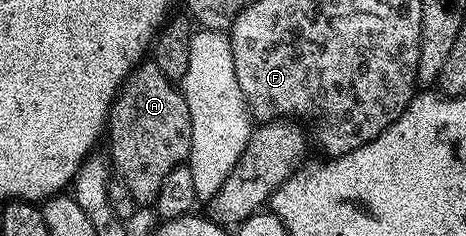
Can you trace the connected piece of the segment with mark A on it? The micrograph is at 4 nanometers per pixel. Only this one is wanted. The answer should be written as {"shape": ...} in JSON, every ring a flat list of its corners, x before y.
{"shape":[[154,63,136,65,115,95,105,133,111,136,109,165,114,176,129,187,136,206,150,206,159,196,161,183,191,156,193,127,182,88,166,78]]}

